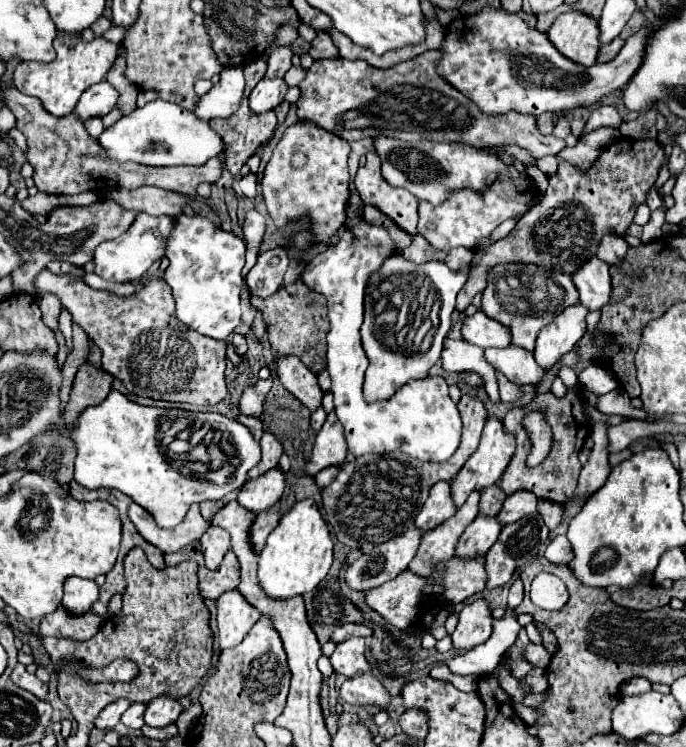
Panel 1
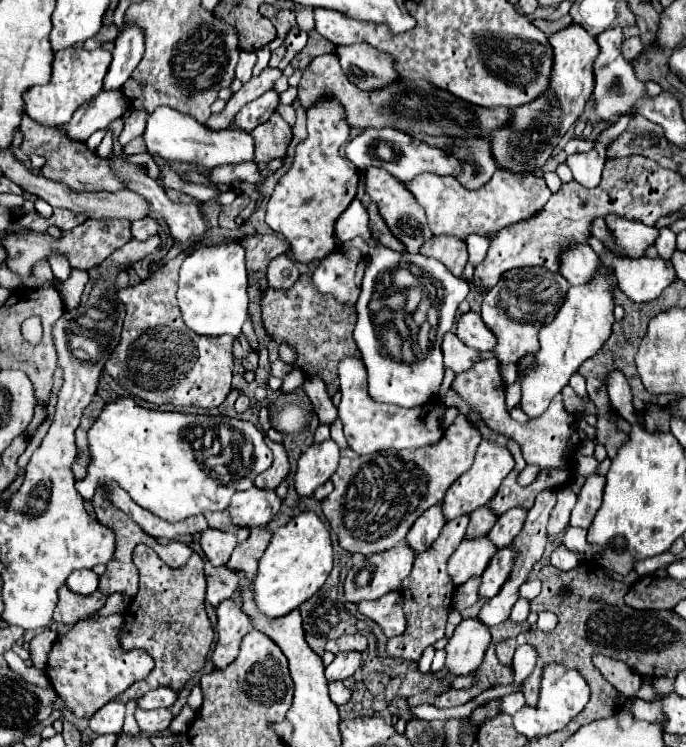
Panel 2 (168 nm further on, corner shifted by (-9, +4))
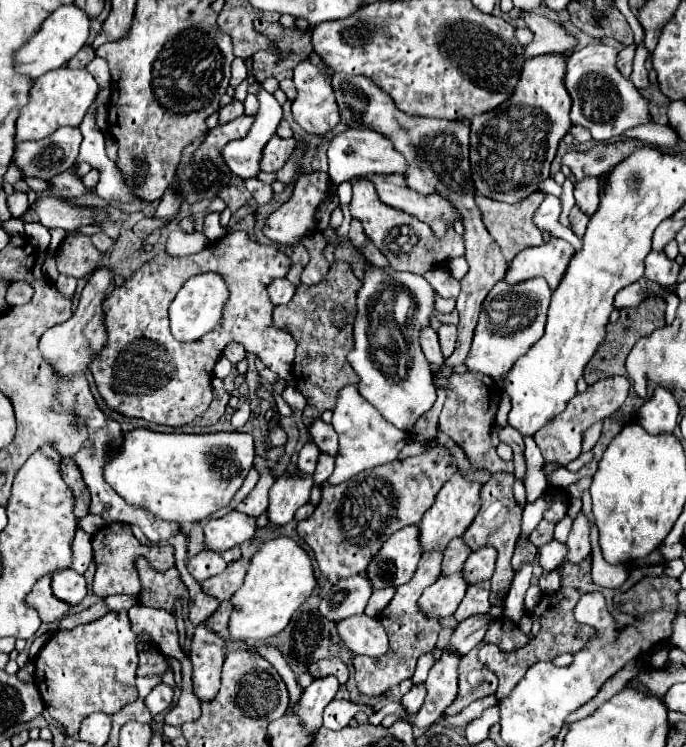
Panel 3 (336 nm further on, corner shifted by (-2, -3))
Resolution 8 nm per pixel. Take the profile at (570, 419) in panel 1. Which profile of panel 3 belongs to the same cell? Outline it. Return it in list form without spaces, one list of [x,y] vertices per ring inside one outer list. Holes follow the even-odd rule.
[[[495,473],[491,475],[491,479],[481,487],[481,509],[475,517],[475,521],[469,525],[467,533],[463,533],[465,545],[475,551],[481,547],[495,547],[497,549],[497,561],[495,561],[495,573],[491,577],[491,595],[489,595],[489,603],[491,605],[501,605],[501,601],[505,599],[511,581],[513,581],[513,567],[511,567],[511,557],[515,551],[515,543],[521,531],[521,507],[517,507],[515,499],[513,499],[513,475],[507,473]]]

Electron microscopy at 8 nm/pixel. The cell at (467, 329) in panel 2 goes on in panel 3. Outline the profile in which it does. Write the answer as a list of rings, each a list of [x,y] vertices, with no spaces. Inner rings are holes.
[[[441,325],[441,327],[439,327],[439,331],[437,331],[437,335],[439,335],[441,353],[443,353],[443,357],[447,359],[447,357],[453,353],[453,349],[455,349],[455,341],[457,341],[457,327],[455,327],[455,325]]]

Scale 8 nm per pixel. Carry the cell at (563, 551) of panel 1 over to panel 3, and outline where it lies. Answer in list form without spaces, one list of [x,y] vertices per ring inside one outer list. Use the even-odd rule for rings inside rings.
[[[549,571],[549,573],[543,573],[543,575],[541,575],[541,579],[539,579],[539,589],[541,589],[541,593],[551,595],[551,593],[555,593],[559,587],[561,587],[561,579],[559,579],[559,573],[557,573],[557,571]]]

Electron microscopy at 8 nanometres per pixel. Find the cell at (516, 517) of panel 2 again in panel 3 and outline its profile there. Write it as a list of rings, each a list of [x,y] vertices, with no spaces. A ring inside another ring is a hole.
[[[493,547],[479,549],[467,557],[463,567],[463,579],[467,581],[469,587],[491,579],[495,571],[495,557],[497,557],[497,551]]]

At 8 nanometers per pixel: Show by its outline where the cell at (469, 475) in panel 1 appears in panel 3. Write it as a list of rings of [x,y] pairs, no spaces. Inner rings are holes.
[[[455,473],[443,485],[433,507],[423,515],[423,519],[419,523],[419,545],[421,545],[423,553],[425,551],[443,551],[451,539],[461,537],[465,533],[465,529],[471,525],[471,521],[475,519],[475,515],[481,507],[479,491],[481,491],[479,483],[467,483],[467,481],[463,481],[463,477],[459,473]]]

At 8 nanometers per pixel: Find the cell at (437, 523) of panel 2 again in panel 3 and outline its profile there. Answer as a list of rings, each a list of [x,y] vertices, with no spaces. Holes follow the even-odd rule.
[[[411,525],[399,533],[393,533],[365,569],[367,577],[371,577],[373,591],[407,583],[413,577],[419,559],[419,529]]]

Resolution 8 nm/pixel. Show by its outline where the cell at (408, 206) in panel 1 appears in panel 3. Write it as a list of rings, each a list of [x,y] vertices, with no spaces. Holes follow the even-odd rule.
[[[361,179],[353,185],[349,211],[353,219],[361,221],[367,239],[373,241],[373,245],[387,257],[389,267],[395,271],[411,271],[411,273],[423,275],[425,271],[437,265],[443,265],[453,257],[461,257],[465,253],[463,237],[457,235],[453,229],[447,229],[443,237],[435,237],[435,233],[431,233],[431,227],[427,223],[419,221],[417,217],[411,217],[405,211],[397,211],[381,203],[379,197],[375,195],[375,187],[369,181]]]

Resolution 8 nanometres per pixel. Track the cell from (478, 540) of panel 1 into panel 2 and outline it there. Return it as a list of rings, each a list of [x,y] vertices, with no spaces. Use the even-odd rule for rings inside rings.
[[[464,538],[456,552],[448,560],[448,574],[456,586],[464,584],[472,576],[480,576],[492,556],[496,554],[496,546],[486,538]]]

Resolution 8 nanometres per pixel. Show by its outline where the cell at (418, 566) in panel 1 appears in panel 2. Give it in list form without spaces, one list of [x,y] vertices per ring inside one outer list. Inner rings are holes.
[[[468,514],[462,516],[462,518],[450,520],[444,526],[438,540],[434,540],[434,544],[430,548],[426,548],[422,554],[416,556],[412,572],[402,582],[404,612],[406,612],[406,618],[408,618],[408,626],[406,626],[404,634],[400,634],[398,638],[388,640],[386,650],[388,650],[390,656],[408,658],[408,660],[420,660],[426,646],[430,646],[436,640],[444,638],[444,624],[446,624],[446,616],[448,616],[448,612],[452,608],[452,596],[454,596],[454,590],[456,590],[454,582],[450,582],[450,576],[446,574],[446,562],[448,562],[450,554],[462,542],[462,538],[466,536],[468,522],[470,522]],[[410,600],[412,600],[412,604],[410,604]]]

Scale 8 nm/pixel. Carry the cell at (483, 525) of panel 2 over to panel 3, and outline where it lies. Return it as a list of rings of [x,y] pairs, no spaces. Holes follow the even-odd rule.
[[[463,537],[453,539],[447,545],[447,549],[443,551],[443,571],[441,571],[441,575],[451,575],[451,573],[461,571],[469,553],[471,551],[467,551],[467,545],[463,545]]]

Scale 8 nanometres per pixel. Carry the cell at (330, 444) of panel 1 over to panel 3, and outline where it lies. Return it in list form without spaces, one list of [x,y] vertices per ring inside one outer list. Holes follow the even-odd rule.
[[[281,475],[269,491],[267,521],[273,527],[287,525],[295,511],[309,501],[309,491],[313,487],[313,477],[291,477]]]

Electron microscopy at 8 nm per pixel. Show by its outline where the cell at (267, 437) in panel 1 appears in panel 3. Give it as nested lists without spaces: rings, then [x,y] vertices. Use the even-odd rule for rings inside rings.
[[[255,457],[255,467],[259,469],[261,479],[259,479],[259,483],[255,485],[255,489],[247,495],[247,499],[241,501],[241,503],[235,507],[239,513],[245,513],[245,515],[249,515],[249,517],[259,517],[259,515],[267,509],[267,493],[269,493],[273,481],[275,481],[275,479],[269,475],[269,469],[267,469],[263,457]]]

